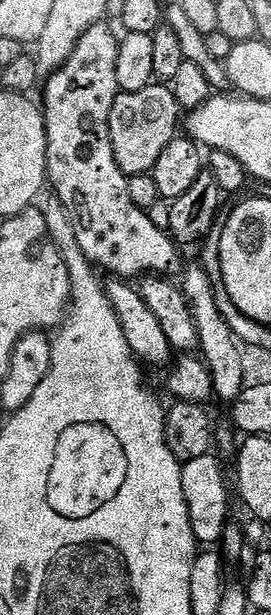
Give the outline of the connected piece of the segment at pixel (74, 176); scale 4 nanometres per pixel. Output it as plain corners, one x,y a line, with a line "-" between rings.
107,23
91,25
89,31
85,31
85,35
81,35
81,39
77,39
77,47
73,47
73,55
69,55
65,59
65,63
60,69
54,69
46,78
43,89
43,101
41,100
41,108
43,111
43,122
47,128
47,179
54,196
61,199
61,203
65,203
65,207
69,211
69,219
73,219
73,231
77,231
77,243
81,246
84,258
95,266
96,270
103,269
115,279
142,279
148,275
167,275
170,269
175,265
175,249
176,242
172,241
171,234
168,231
161,230
149,219
146,209
137,207
137,203
133,203
132,197
129,195
128,177
123,174
121,167
117,167
115,156
113,155
113,143
109,139
109,111
113,111
113,103
120,93
120,87
117,83
117,51
119,50
120,38
115,37
113,30
107,26

